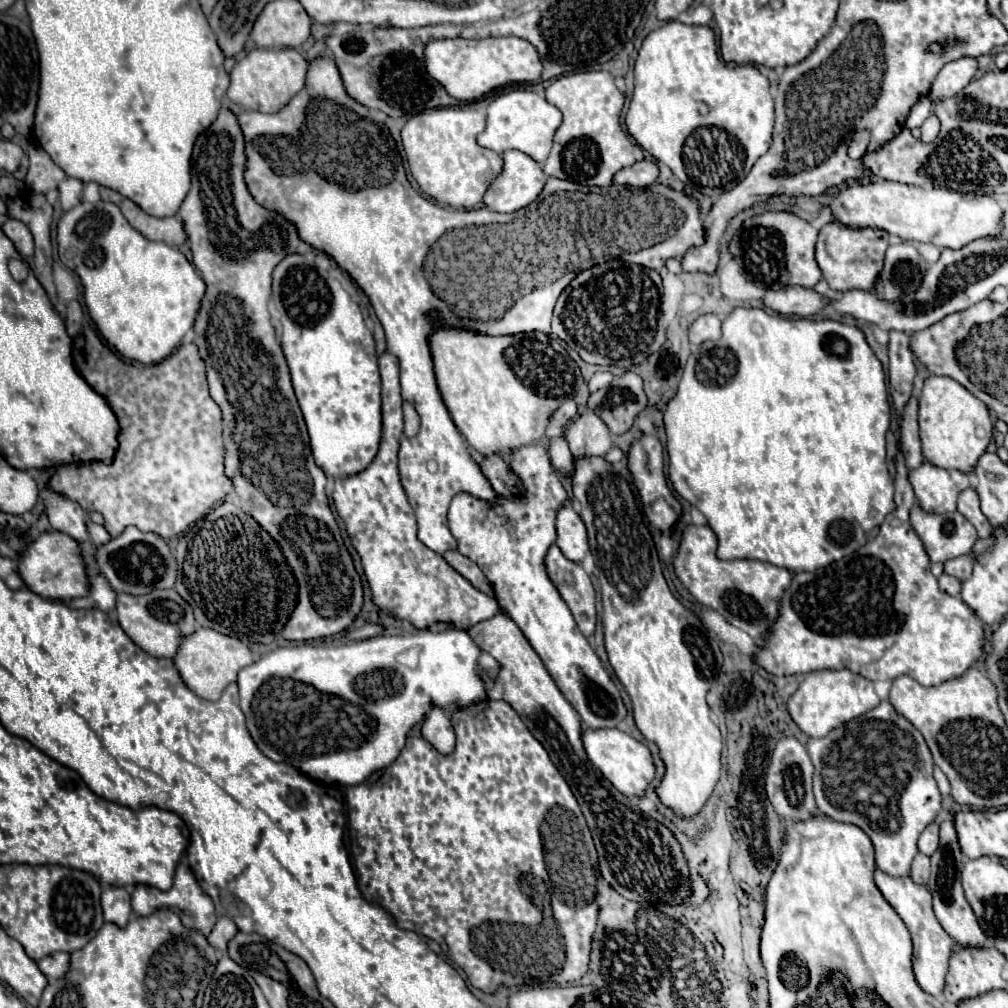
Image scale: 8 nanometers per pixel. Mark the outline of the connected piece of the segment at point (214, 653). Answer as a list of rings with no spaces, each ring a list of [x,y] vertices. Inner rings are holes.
[[[197,628],[193,634],[185,636],[173,658],[173,664],[179,670],[179,676],[185,686],[203,700],[219,700],[227,684],[237,682],[237,672],[251,662],[251,650],[241,640],[223,636],[211,628]]]

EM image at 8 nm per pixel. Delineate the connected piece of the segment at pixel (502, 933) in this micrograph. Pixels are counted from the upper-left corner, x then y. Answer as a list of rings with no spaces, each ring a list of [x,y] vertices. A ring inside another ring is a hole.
[[[485,700],[479,704],[471,704],[467,708],[455,710],[451,716],[451,722],[453,722],[453,728],[457,734],[455,752],[445,756],[445,754],[437,752],[425,738],[409,736],[403,752],[399,754],[399,760],[395,760],[395,764],[391,768],[381,770],[381,772],[373,774],[369,780],[365,780],[363,784],[349,788],[347,812],[349,812],[349,832],[353,838],[351,852],[355,858],[357,872],[359,872],[359,888],[365,898],[369,898],[371,902],[375,902],[379,906],[385,906],[391,914],[395,914],[399,928],[413,930],[413,932],[423,934],[439,944],[441,942],[447,944],[447,956],[457,966],[461,966],[463,972],[467,974],[469,982],[483,992],[493,992],[501,984],[519,986],[519,988],[521,986],[537,986],[537,984],[545,984],[545,982],[575,984],[583,978],[583,974],[587,974],[591,938],[593,938],[597,914],[599,914],[599,908],[595,904],[597,876],[595,876],[595,866],[593,866],[589,852],[585,848],[585,842],[583,842],[581,826],[585,826],[585,822],[583,822],[585,818],[581,814],[581,808],[579,808],[569,784],[565,782],[561,772],[551,762],[547,750],[529,732],[529,728],[523,724],[519,714],[507,702]],[[523,874],[527,876],[527,886],[541,886],[541,894],[537,900],[539,904],[535,904],[531,900],[529,892],[527,894],[523,892],[521,882],[519,882],[519,878]],[[449,916],[455,916],[459,920],[459,924],[449,926],[445,922],[445,918],[449,918]]]

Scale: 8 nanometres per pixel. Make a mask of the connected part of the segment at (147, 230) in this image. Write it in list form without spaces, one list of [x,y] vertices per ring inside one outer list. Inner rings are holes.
[[[101,186],[99,194],[105,202],[113,202],[121,208],[123,216],[129,220],[129,224],[139,230],[143,236],[147,236],[149,240],[157,240],[157,242],[165,242],[171,246],[181,246],[183,242],[187,242],[187,236],[183,232],[183,224],[181,220],[177,220],[177,216],[171,218],[155,218],[149,216],[147,212],[143,212],[133,200],[125,198],[123,194]]]

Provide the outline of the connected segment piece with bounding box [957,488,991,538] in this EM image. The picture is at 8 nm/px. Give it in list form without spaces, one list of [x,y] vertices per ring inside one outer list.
[[[967,488],[959,494],[957,500],[957,510],[975,526],[977,530],[977,538],[987,538],[991,534],[991,524],[989,520],[983,516],[981,508],[979,508],[979,496],[973,488]]]

